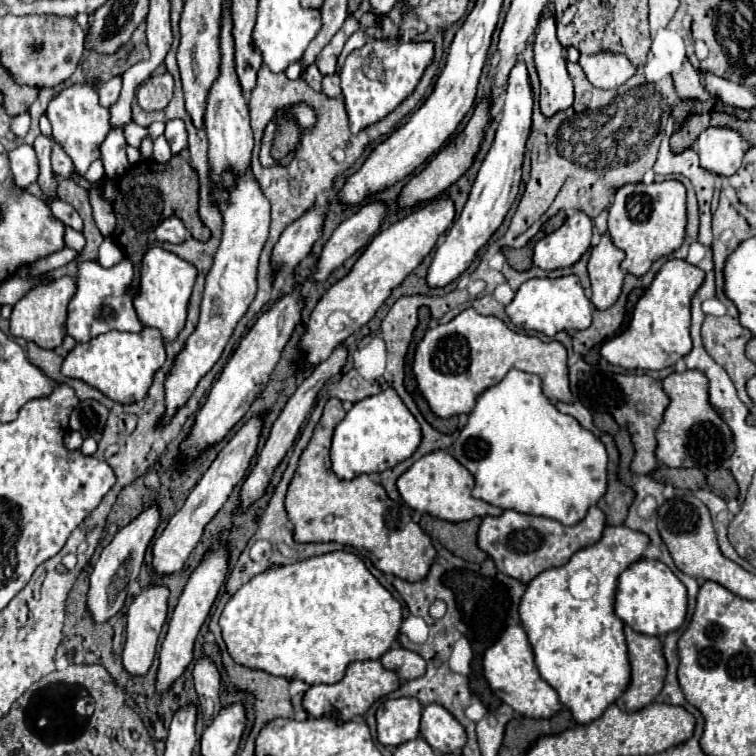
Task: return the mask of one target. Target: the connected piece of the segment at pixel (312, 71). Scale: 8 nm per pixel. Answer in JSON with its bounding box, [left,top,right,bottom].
[305,64,321,92]

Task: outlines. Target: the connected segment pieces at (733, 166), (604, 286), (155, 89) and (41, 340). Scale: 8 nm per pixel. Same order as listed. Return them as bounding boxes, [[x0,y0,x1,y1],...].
[[693,128,745,176],[589,234,625,310],[137,72,173,112],[11,278,77,348]]

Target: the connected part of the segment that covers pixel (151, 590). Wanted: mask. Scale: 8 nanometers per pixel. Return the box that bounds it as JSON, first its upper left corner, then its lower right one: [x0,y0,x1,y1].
[123,586,169,674]

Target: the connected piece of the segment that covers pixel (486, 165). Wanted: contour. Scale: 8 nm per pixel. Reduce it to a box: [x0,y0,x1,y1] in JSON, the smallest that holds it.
[425,62,533,288]

